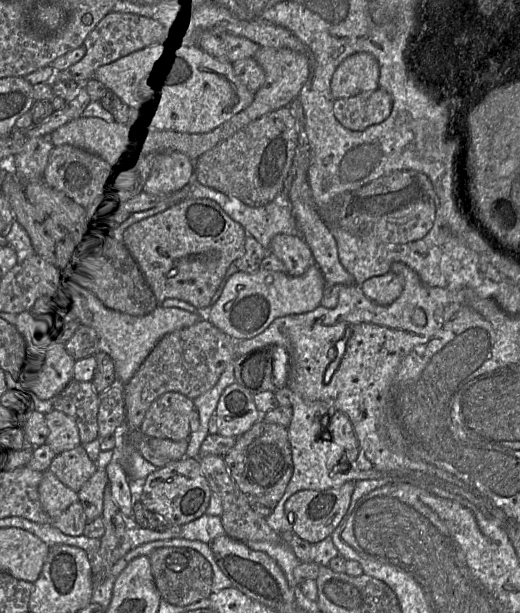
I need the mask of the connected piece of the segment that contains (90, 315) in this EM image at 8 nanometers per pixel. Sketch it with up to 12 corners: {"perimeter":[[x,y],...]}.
{"perimeter":[[68,278],[69,304],[126,385],[166,334],[201,319],[158,305],[142,316],[106,307]]}

